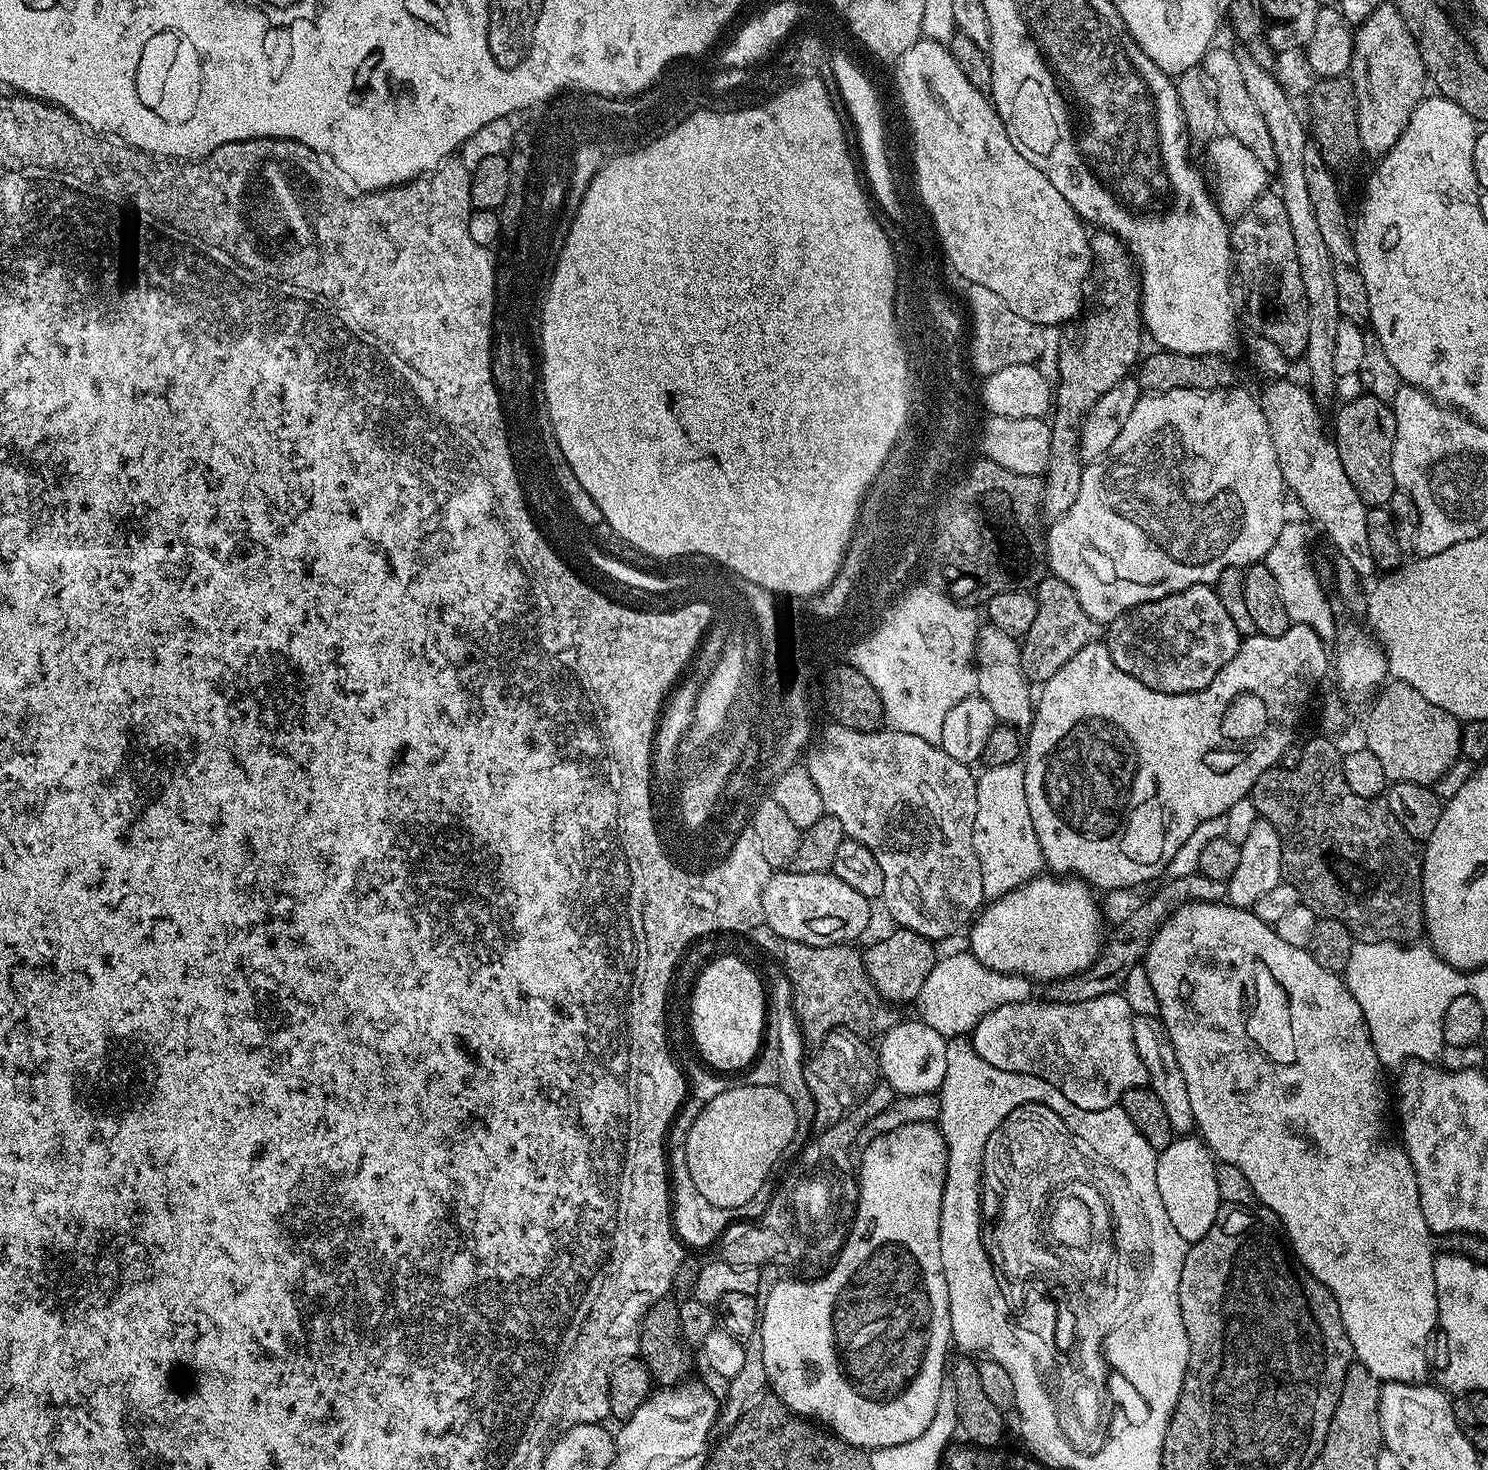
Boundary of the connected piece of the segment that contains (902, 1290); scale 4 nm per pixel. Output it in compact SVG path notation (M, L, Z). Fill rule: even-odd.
M926 1121L910 1122L908 1125L899 1126L898 1130L892 1130L888 1134L882 1134L878 1138L874 1138L869 1145L865 1146L864 1152L860 1154L860 1164L858 1167L859 1181L859 1200L856 1204L856 1211L852 1217L851 1228L848 1236L845 1238L844 1247L840 1251L840 1255L832 1261L830 1267L817 1280L788 1280L782 1278L770 1293L769 1304L766 1314L761 1315L758 1327L762 1334L762 1353L763 1361L768 1366L768 1385L774 1395L777 1396L784 1405L792 1412L796 1412L813 1422L819 1422L827 1431L834 1436L839 1436L848 1444L853 1444L856 1448L865 1450L875 1450L877 1448L889 1448L890 1446L902 1446L902 1442L912 1442L914 1438L918 1438L918 1434L922 1434L926 1430L926 1426L930 1426L930 1422L936 1417L936 1407L940 1401L940 1396L944 1393L946 1387L946 1365L948 1360L948 1348L952 1344L952 1327L950 1326L950 1298L948 1297L948 1287L946 1286L946 1274L942 1270L942 1246L940 1245L940 1215L942 1214L942 1190L946 1182L946 1170L948 1169L948 1147L944 1141L944 1135L941 1134L939 1127L935 1123Z

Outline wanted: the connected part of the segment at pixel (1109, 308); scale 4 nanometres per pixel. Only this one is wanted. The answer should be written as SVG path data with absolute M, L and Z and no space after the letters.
M1097 231L1091 237L1092 254L1095 271L1100 271L1100 305L1092 313L1063 325L1060 336L1060 349L1056 352L1056 372L1060 381L1054 384L1054 411L1050 416L1052 425L1052 441L1050 442L1050 462L1048 471L1044 473L1044 503L1042 512L1045 517L1057 518L1063 516L1070 506L1074 506L1074 498L1078 498L1078 486L1082 486L1082 474L1085 465L1080 459L1080 425L1084 416L1114 386L1119 380L1125 379L1128 372L1137 367L1140 352L1140 332L1142 336L1142 321L1140 319L1140 278L1134 263L1134 257L1123 241L1112 232Z

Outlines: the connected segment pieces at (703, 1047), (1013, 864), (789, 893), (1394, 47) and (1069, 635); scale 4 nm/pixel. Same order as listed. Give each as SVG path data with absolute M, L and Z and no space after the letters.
M735 954L716 958L703 968L690 998L688 1029L691 1041L694 1040L703 1058L701 1061L707 1067L732 1074L740 1066L740 1049L745 1050L746 1063L755 1061L763 1043L766 1023L764 990L766 986L759 971Z
M1023 763L985 767L982 772L976 781L978 814L974 814L974 854L978 854L982 870L982 890L993 901L1041 875L1046 865L1042 846L1038 846L1038 834L1034 834L1034 822L1030 822L1030 806L1026 806Z
M776 870L769 875L766 886L761 888L764 923L770 925L774 932L784 940L806 942L810 946L830 946L856 942L856 939L868 928L868 919L872 916L869 897L858 894L858 890L846 886L842 878L831 872L802 874L791 870Z
M1382 2L1354 32L1354 54L1352 55L1352 67L1350 79L1357 94L1358 106L1358 138L1362 138L1362 146L1370 157L1379 158L1390 151L1398 142L1402 130L1410 122L1410 114L1425 99L1424 84L1426 85L1426 73L1422 54L1418 54L1418 46L1406 30L1406 22L1402 22L1402 14L1390 2Z
M1047 575L1044 580L1034 589L1038 614L1034 614L1034 623L1030 630L1022 637L1020 644L1020 657L1022 658L1022 670L1029 681L1043 682L1054 678L1078 650L1082 650L1086 645L1093 643L1097 639L1096 631L1098 625L1096 621L1082 610L1082 602L1078 602L1078 594L1066 586L1054 575Z

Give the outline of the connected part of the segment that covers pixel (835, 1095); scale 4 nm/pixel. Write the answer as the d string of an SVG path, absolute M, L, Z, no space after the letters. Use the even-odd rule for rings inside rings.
M837 1030L819 1041L816 1053L807 1057L804 1065L806 1085L814 1098L815 1123L836 1124L848 1116L856 1101L861 1100L878 1080L878 1056L869 1041L856 1032Z

